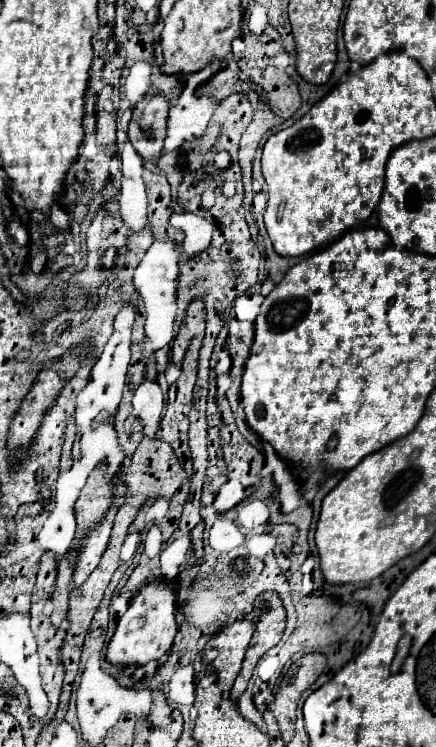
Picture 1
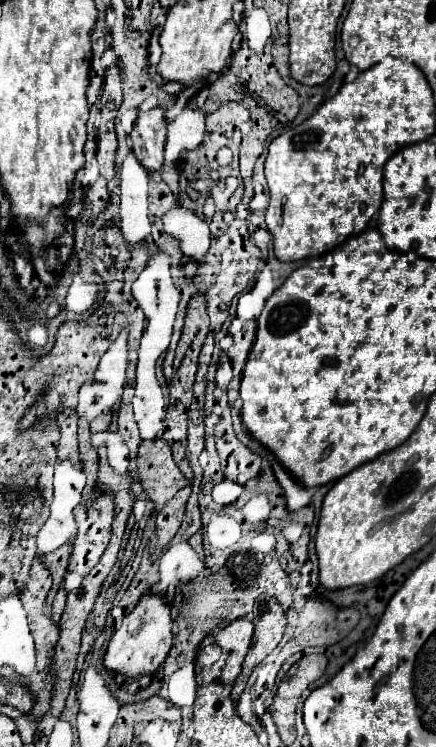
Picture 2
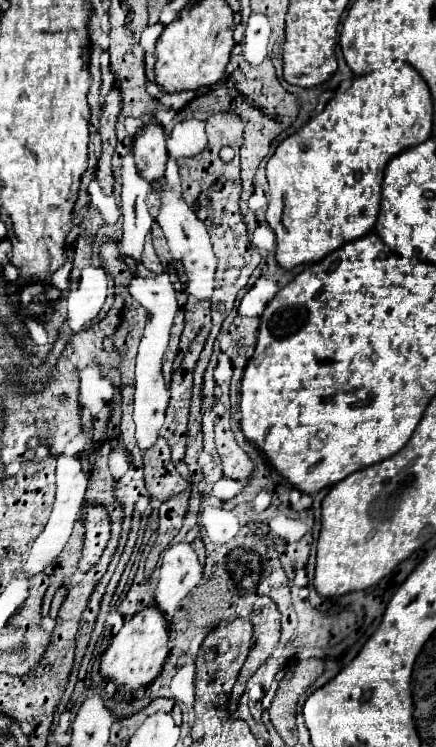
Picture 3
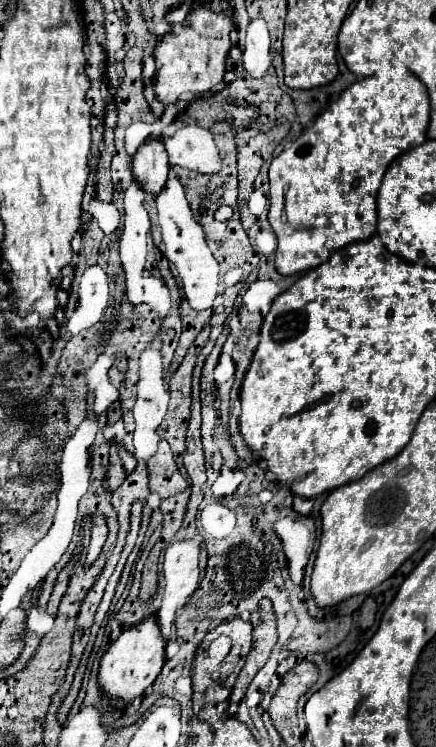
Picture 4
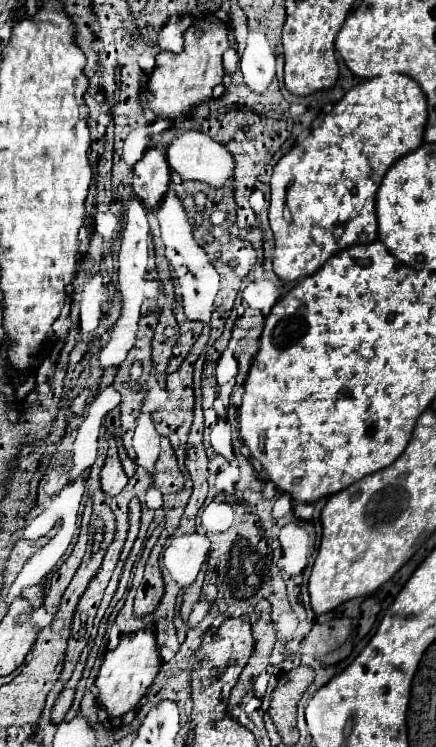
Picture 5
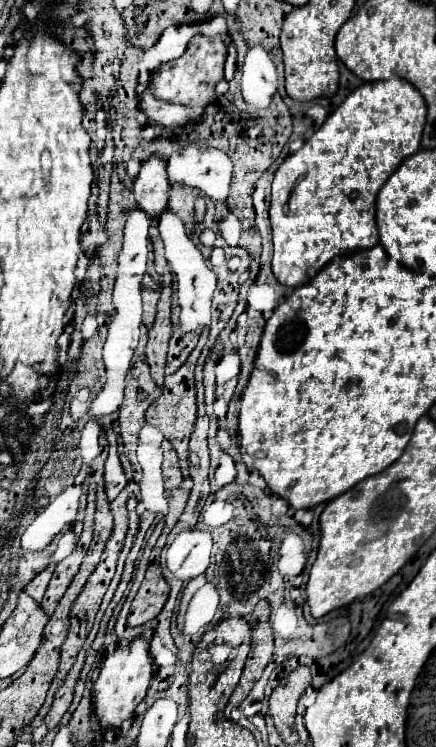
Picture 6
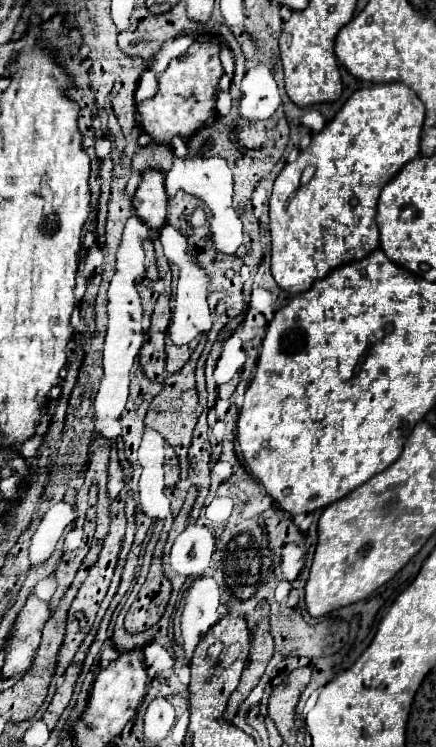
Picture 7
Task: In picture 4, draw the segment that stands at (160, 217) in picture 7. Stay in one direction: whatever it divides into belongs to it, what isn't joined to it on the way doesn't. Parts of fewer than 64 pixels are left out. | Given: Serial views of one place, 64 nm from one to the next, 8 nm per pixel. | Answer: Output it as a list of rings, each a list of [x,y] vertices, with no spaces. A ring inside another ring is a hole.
[[[152,136],[144,144],[140,144],[132,160],[132,172],[148,194],[156,196],[162,190],[168,176],[168,168],[170,164],[162,138]]]

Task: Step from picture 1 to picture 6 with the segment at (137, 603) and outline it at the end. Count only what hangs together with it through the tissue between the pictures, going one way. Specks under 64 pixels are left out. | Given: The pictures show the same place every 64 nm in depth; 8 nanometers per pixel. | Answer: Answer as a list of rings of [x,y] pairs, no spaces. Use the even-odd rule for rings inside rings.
[[[144,636],[134,638],[130,644],[114,650],[102,662],[98,680],[94,682],[94,714],[100,728],[120,728],[120,724],[134,716],[136,706],[144,700],[150,680],[154,676],[154,660],[150,656],[150,640]]]

